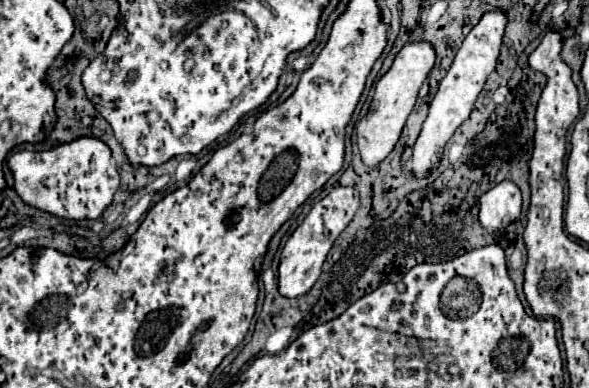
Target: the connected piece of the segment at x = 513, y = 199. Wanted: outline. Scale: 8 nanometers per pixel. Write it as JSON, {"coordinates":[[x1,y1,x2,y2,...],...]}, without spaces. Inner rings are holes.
{"coordinates":[[501,182,479,198,479,222,489,232,507,228,521,214,521,192,513,182]]}

